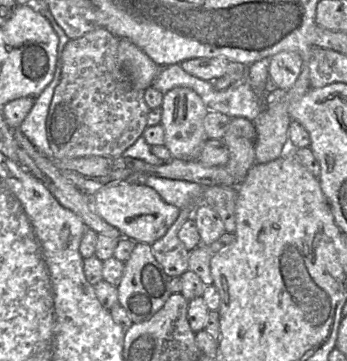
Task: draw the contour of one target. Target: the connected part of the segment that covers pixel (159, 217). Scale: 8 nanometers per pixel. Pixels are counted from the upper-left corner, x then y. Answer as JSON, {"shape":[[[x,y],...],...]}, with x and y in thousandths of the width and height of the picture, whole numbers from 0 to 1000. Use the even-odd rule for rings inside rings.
{"shape":[[[354,501],[280,529],[262,551],[274,584],[294,607],[343,637],[352,654],[392,673],[438,679],[476,651],[519,590],[513,573],[478,562],[441,521],[418,510],[386,512]]]}

